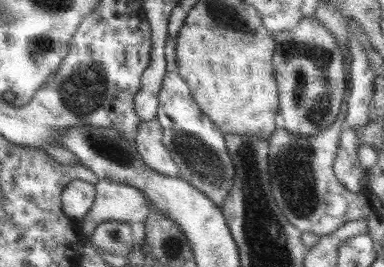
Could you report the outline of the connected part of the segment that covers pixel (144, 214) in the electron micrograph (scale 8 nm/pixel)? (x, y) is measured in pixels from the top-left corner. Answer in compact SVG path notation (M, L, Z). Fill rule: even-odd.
M100 179L94 184L96 187L96 196L90 210L79 221L80 237L83 241L90 238L92 232L98 224L104 221L124 221L130 225L134 222L145 222L150 214L152 206L150 205L146 194L120 181L110 179Z

